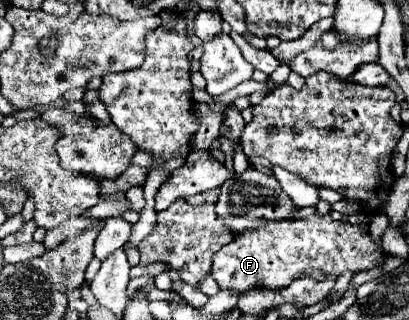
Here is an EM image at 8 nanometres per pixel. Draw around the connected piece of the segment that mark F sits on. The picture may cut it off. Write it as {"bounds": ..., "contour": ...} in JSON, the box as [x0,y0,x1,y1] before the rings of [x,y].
{"bounds":[212,215,384,293],"contour":[[[313,215],[303,219],[266,223],[254,231],[244,231],[234,243],[224,245],[212,263],[212,277],[220,289],[234,289],[246,293],[250,289],[286,289],[292,281],[320,269],[326,277],[342,275],[346,271],[360,273],[380,267],[384,259],[368,231],[362,231],[348,221],[334,221],[330,215]]]}

